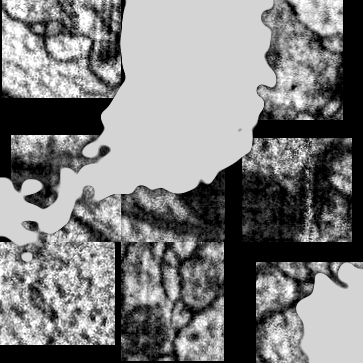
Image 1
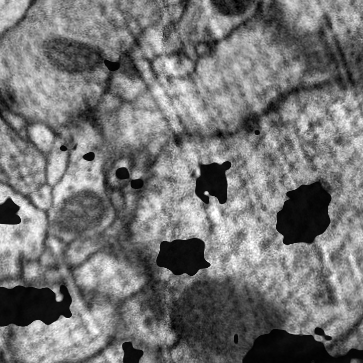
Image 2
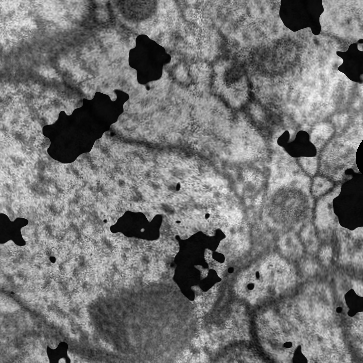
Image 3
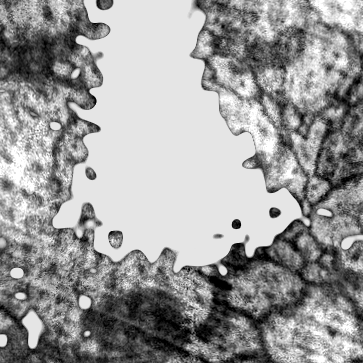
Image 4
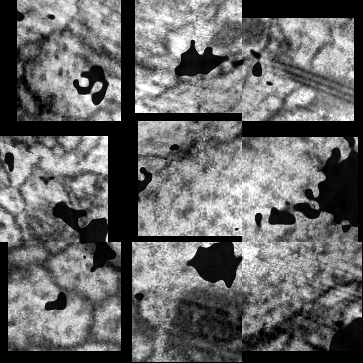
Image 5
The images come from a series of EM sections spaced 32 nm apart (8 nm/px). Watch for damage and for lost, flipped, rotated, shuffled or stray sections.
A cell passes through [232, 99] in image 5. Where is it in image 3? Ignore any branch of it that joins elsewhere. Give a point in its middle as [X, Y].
[134, 100]

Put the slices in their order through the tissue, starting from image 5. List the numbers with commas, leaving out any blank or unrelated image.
5, 4, 3, 2, 1

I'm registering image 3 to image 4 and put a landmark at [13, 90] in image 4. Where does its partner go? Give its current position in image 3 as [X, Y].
[2, 98]

